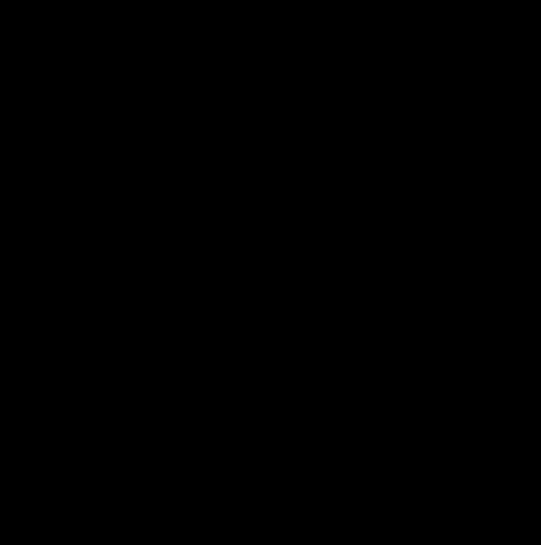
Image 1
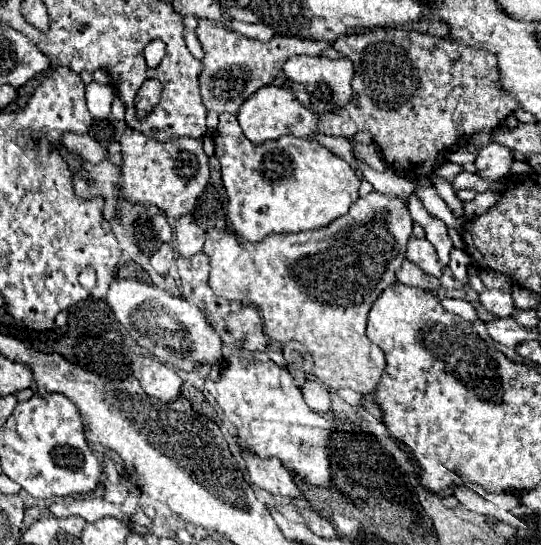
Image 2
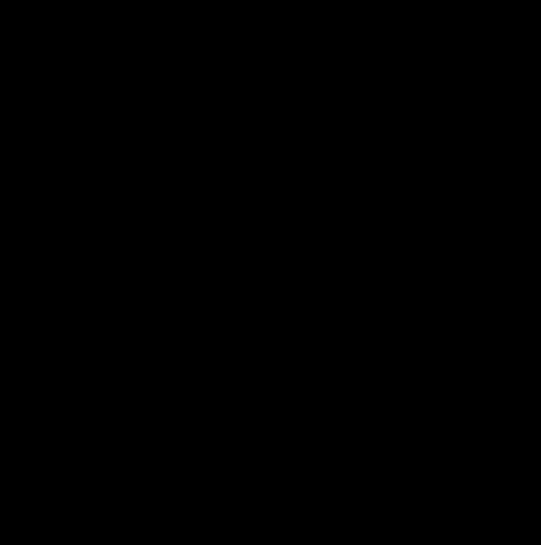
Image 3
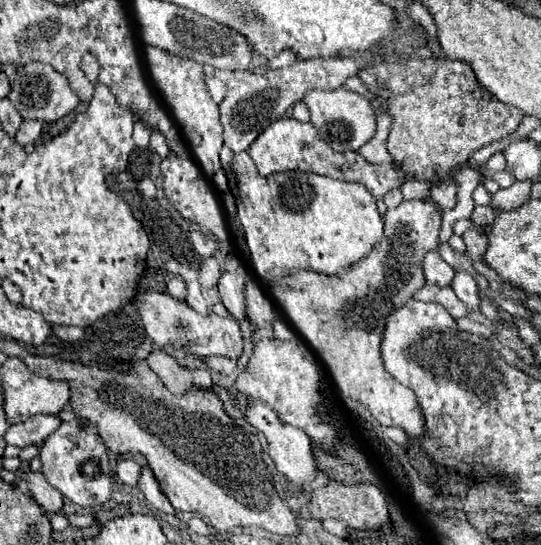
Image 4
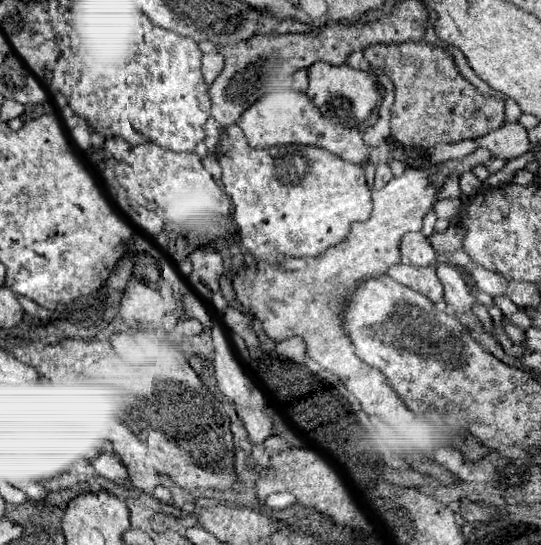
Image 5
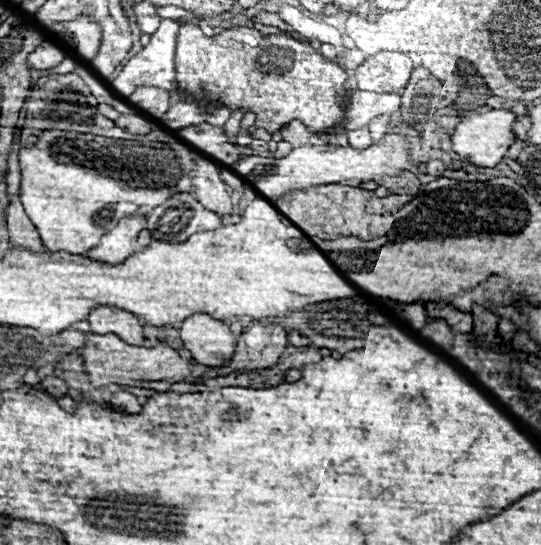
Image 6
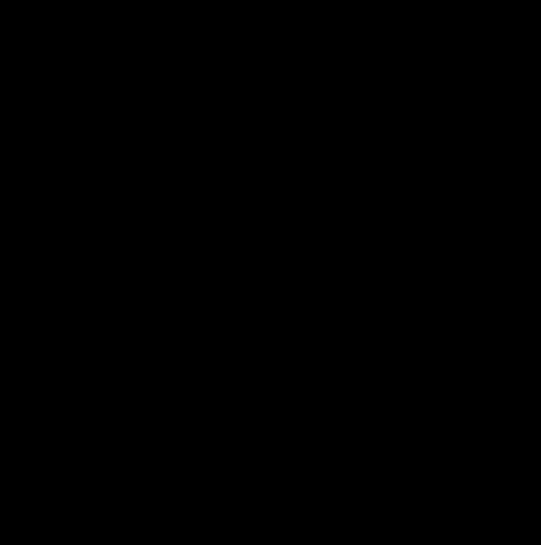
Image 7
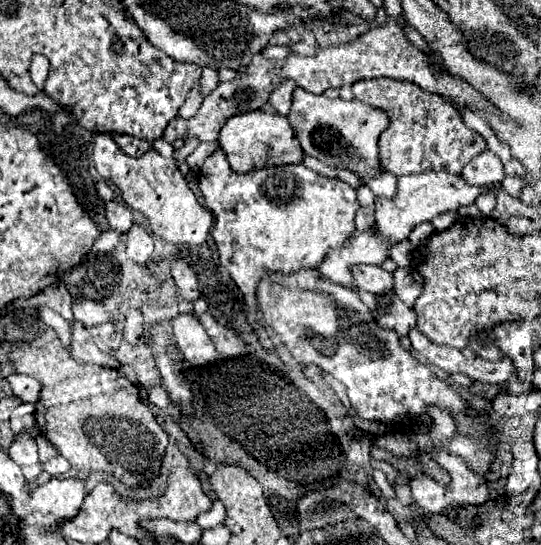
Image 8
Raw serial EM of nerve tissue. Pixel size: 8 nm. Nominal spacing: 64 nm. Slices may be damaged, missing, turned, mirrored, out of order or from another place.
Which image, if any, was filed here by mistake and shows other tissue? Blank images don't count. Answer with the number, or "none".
6

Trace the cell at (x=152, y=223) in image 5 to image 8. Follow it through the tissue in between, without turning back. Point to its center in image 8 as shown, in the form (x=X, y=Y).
(x=119, y=218)

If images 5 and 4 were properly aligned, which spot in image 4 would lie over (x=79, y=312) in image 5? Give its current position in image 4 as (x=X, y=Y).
(x=106, y=329)

